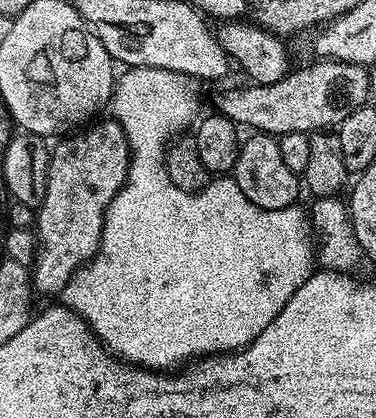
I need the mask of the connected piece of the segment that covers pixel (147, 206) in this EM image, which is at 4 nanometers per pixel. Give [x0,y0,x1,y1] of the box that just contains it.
[62,66,314,372]

